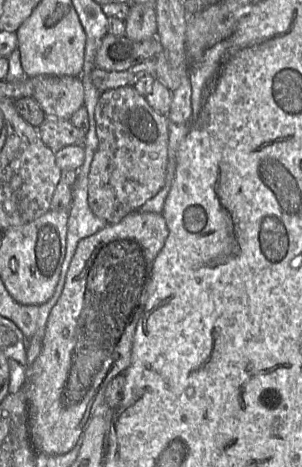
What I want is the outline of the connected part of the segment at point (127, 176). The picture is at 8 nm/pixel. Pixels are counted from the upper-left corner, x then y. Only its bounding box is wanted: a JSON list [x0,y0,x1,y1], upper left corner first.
[88,86,169,224]

